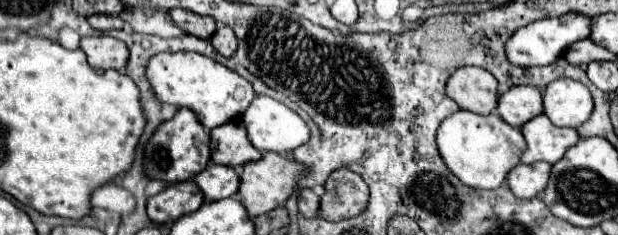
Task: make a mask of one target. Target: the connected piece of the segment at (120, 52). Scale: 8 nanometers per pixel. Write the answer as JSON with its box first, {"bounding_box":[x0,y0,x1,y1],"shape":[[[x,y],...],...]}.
{"bounding_box":[81,34,127,70],"shape":[[[107,34],[81,38],[81,50],[87,54],[87,62],[95,68],[121,70],[127,64],[127,46]]]}

